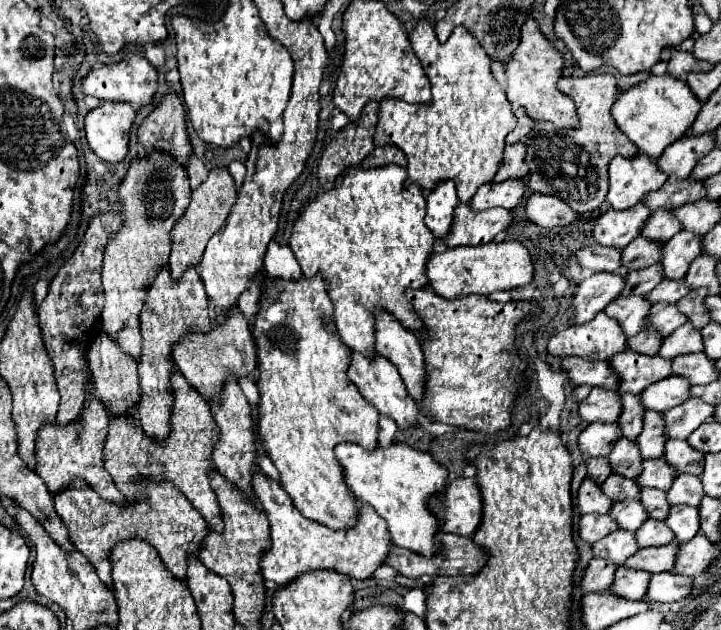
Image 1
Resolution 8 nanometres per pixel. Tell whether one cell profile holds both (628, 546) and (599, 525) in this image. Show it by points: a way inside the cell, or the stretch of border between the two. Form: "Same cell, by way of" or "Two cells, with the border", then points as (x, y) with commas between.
Two cells, with the border (590, 546), (595, 541), (610, 535), (618, 528)

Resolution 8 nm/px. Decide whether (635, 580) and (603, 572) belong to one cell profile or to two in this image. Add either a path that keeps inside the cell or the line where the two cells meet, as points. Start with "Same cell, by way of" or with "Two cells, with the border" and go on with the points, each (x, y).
Two cells, with the border (608, 590), (610, 584), (613, 582), (614, 574), (616, 573), (618, 566)

